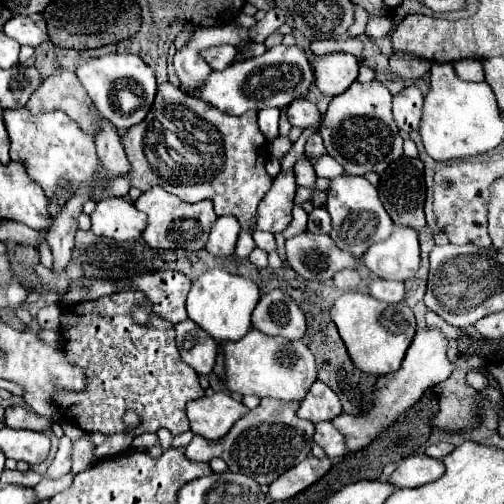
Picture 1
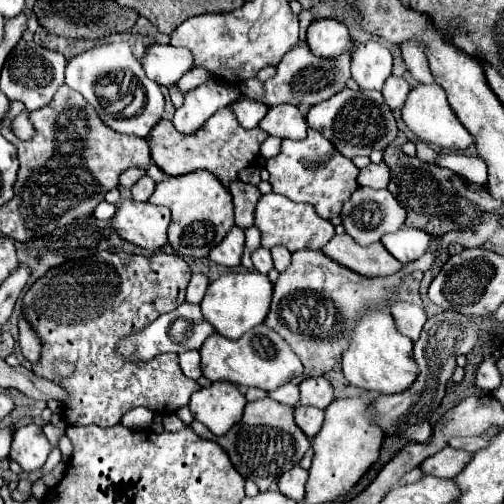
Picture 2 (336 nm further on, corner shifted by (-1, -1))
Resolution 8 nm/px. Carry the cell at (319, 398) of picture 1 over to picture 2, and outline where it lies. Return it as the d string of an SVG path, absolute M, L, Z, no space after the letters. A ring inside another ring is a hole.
M325 377L317 379L303 379L299 383L301 391L301 405L313 405L319 409L325 409L335 397L333 397L333 387Z

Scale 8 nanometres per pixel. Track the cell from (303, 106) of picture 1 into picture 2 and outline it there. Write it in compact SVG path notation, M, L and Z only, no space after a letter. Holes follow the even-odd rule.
M289 105L269 107L267 115L259 123L259 129L279 139L305 139L307 135L305 117L297 107L289 107Z

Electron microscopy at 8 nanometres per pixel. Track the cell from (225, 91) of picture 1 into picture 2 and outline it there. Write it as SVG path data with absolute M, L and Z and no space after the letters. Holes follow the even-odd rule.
M351 39L347 49L333 59L317 57L309 51L307 43L299 43L297 49L291 49L281 63L277 65L277 75L265 81L265 97L261 99L265 105L281 105L281 103L291 103L291 105L317 105L321 101L327 101L335 93L339 93L345 83L351 79L351 55L355 51L355 41Z

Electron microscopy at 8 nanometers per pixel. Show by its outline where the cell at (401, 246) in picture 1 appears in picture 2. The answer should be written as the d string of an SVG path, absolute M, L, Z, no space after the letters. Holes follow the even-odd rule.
M401 227L395 233L387 233L381 243L385 245L385 249L397 257L403 265L419 259L427 247L429 247L431 235L427 235L425 231L417 231L411 227Z

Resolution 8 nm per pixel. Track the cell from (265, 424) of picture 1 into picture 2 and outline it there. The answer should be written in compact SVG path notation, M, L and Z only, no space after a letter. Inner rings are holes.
M269 397L247 403L243 419L227 435L217 437L209 429L205 429L203 423L199 423L199 421L193 421L189 427L193 429L193 433L197 437L219 443L229 453L229 459L237 467L237 471L245 479L255 481L261 491L267 491L269 485L275 483L275 479L281 473L285 473L285 471L289 471L289 467L297 465L301 461L303 453L309 449L309 439L293 421L293 407L281 405Z

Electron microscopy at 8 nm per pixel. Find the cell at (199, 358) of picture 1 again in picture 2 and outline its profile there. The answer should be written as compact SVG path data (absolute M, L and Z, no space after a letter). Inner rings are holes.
M183 303L177 309L161 315L157 321L151 323L149 329L129 335L119 343L119 353L125 359L135 359L135 361L145 361L145 359L153 359L155 355L161 353L183 353L189 349L201 349L203 341L213 333L211 323L203 317L201 307L199 305L191 305L191 303Z

